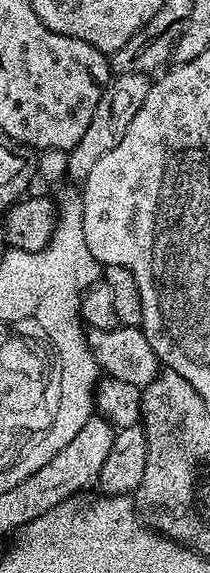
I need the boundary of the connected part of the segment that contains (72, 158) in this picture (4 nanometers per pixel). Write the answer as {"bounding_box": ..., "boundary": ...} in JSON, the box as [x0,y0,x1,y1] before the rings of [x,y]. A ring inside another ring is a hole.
{"bounding_box":[65,73,153,181],"boundary":[[[125,73],[124,75],[115,75],[107,85],[101,101],[97,101],[97,109],[93,109],[93,121],[89,121],[89,129],[85,137],[66,156],[65,168],[68,176],[73,180],[82,181],[93,173],[93,165],[109,153],[109,149],[114,149],[116,145],[121,145],[121,137],[125,137],[125,132],[129,130],[129,125],[133,117],[137,117],[137,109],[145,105],[145,97],[149,97],[153,79],[150,74]]]}

